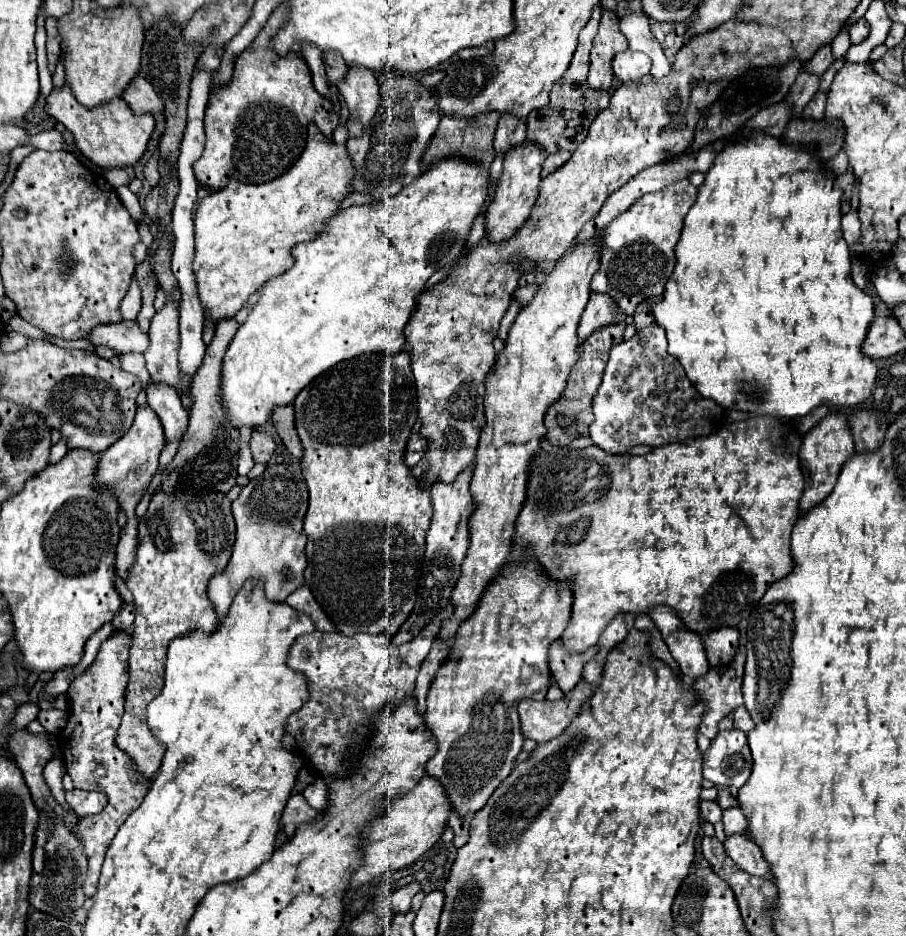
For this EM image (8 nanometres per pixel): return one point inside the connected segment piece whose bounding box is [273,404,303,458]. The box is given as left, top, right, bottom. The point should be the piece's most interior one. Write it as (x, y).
(283, 421)

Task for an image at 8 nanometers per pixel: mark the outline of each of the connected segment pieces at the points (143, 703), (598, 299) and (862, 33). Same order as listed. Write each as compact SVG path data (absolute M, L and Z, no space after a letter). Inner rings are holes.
M161 488L151 494L149 508L145 516L139 520L137 528L137 560L129 570L127 588L133 592L135 598L135 630L133 630L133 644L129 650L129 686L125 698L125 714L121 718L117 746L125 750L137 764L139 772L145 778L151 778L163 758L163 744L153 736L151 728L147 726L147 706L153 698L161 694L163 688L163 670L167 660L167 646L171 638L187 634L195 628L203 628L203 632L213 632L217 628L217 614L213 604L207 596L209 578L223 570L229 562L235 542L235 520L231 514L231 500L221 492L203 492L203 496L189 496L185 490L177 488L171 494L165 494Z
M591 292L591 298L579 322L579 340L589 338L589 334L593 334L593 330L601 326L617 324L617 322L625 322L625 314L619 310L617 302L607 294Z
M859 18L857 22L853 22L853 26L849 28L849 34L851 34L851 44L861 44L869 36L869 24L865 22L865 18Z

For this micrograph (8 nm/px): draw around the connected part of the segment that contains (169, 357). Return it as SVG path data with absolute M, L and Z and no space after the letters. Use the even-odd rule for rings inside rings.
M169 300L155 312L149 326L149 338L151 344L145 350L145 360L151 380L179 387L179 306L175 302Z

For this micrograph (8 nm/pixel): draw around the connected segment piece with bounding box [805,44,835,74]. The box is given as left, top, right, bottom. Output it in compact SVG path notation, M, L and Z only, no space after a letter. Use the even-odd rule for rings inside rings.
M827 44L827 46L821 46L821 50L817 50L817 54L805 66L809 66L809 70L813 70L813 74L823 74L833 62L835 62L835 58L831 54L831 44Z

